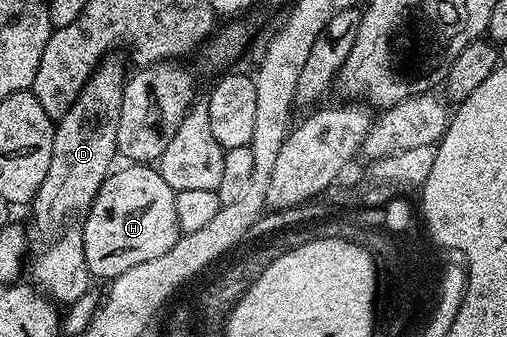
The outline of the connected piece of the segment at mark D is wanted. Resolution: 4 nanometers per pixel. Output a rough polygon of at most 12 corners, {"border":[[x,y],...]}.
{"border":[[101,60],[55,121],[31,279],[64,306],[90,287],[84,218],[118,160],[124,64]]}

